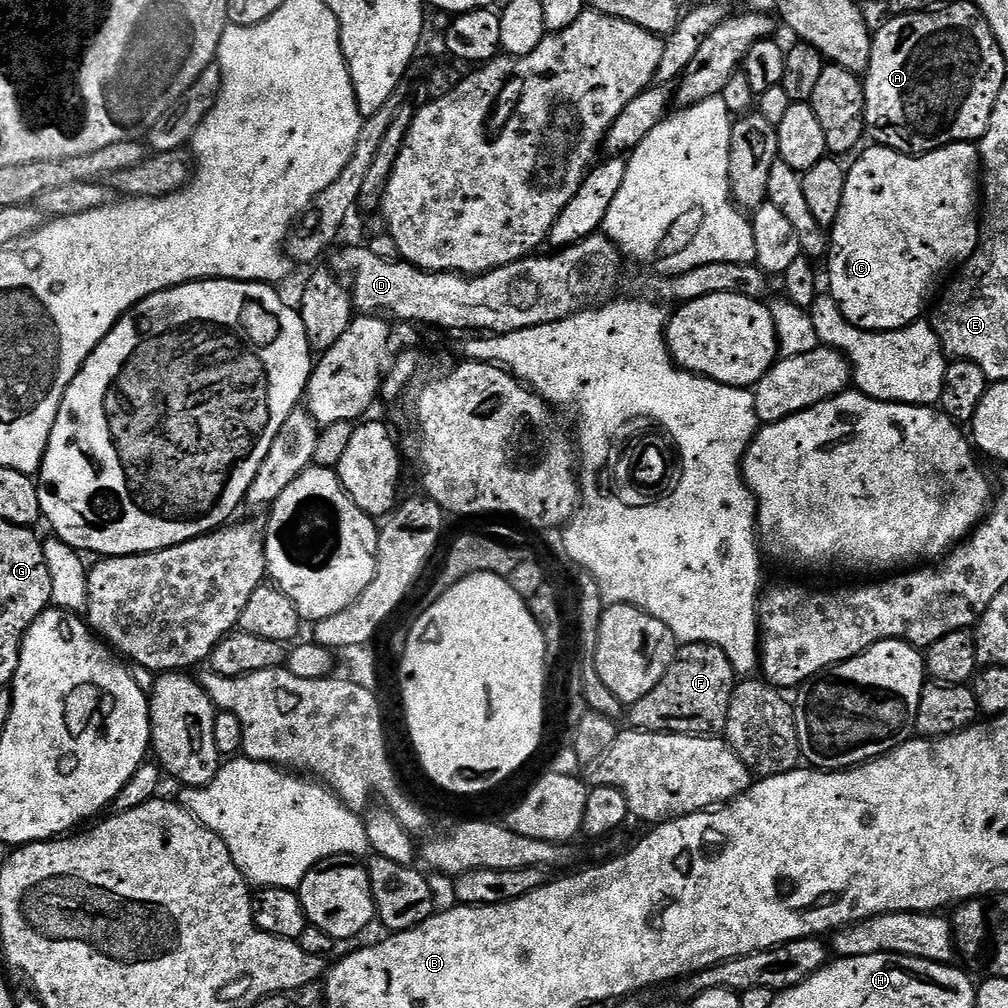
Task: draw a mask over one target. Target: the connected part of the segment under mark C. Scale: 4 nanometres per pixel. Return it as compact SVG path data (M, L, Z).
M972 142L947 144L920 156L907 156L892 148L871 147L865 147L855 157L852 168L850 164L847 169L842 210L830 229L826 288L854 326L867 332L893 332L917 323L937 291L936 283L943 281L957 266L963 266L979 246L982 165L979 147Z

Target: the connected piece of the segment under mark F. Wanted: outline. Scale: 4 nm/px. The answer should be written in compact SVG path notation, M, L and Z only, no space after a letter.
M686 644L676 649L672 665L662 674L662 682L646 694L626 712L633 729L641 732L670 732L674 736L710 736L723 733L726 726L726 710L730 710L730 698L738 683L738 673L732 668L730 658L713 644Z

